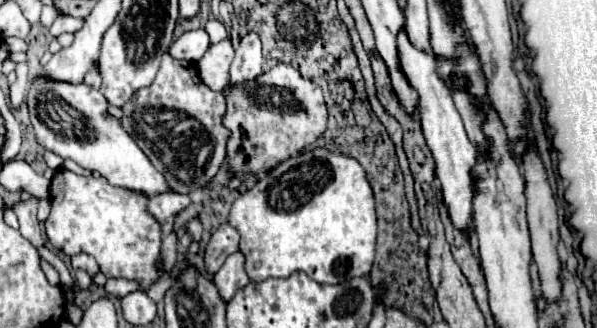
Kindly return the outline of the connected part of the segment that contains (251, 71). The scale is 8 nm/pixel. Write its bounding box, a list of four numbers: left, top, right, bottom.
[229,32,263,86]

